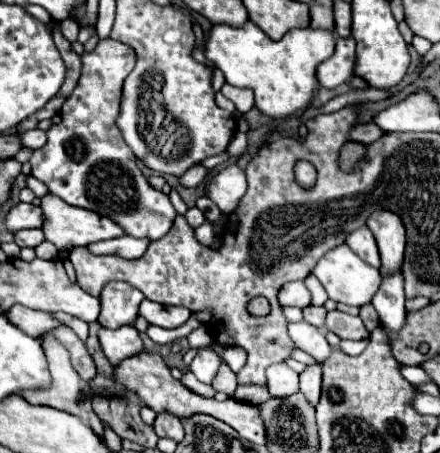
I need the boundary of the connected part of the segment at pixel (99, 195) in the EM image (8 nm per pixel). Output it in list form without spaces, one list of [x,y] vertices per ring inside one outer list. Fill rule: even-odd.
[[[103,39],[91,53],[81,55],[81,65],[77,87],[63,103],[61,123],[47,129],[47,143],[29,159],[31,175],[65,203],[111,217],[131,237],[161,239],[173,227],[177,211],[167,195],[147,183],[115,125],[123,81],[135,67],[135,51],[125,43]]]

